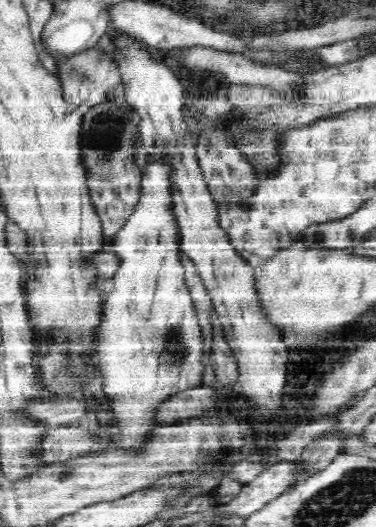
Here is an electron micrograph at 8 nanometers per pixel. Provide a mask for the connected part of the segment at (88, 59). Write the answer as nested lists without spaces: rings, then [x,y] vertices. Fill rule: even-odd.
[[[94,48],[84,54],[57,59],[56,62],[58,78],[65,88],[66,99],[81,108],[91,108],[106,102],[106,93],[122,80],[119,67],[108,58],[100,58]]]

